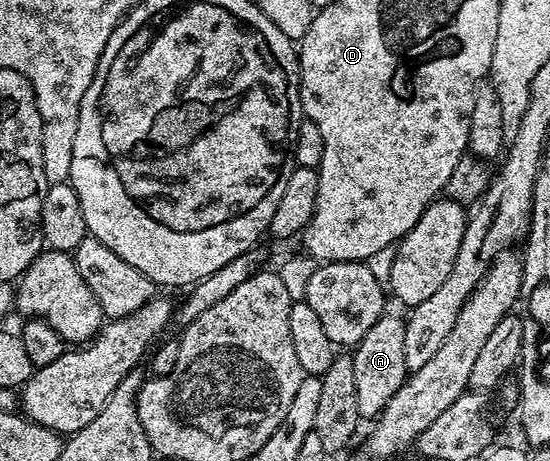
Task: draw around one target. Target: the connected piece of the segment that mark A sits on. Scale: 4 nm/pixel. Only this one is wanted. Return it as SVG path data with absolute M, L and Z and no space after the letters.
M385 315L380 321L373 323L369 335L365 335L365 339L361 339L359 344L354 346L353 356L355 358L353 375L357 375L357 411L360 418L378 418L389 403L389 399L397 395L397 391L409 376L405 363L404 318Z

